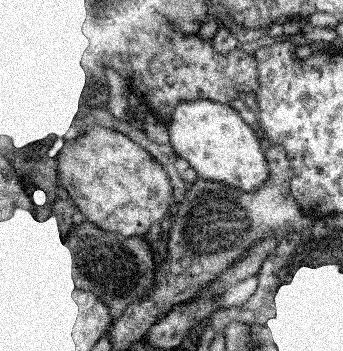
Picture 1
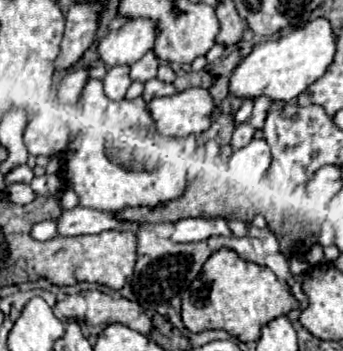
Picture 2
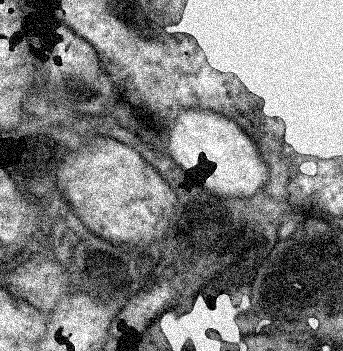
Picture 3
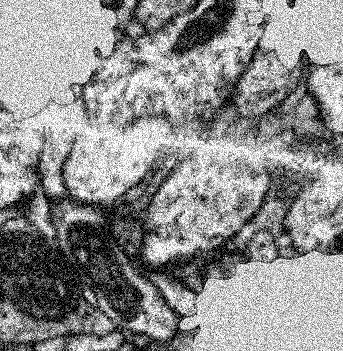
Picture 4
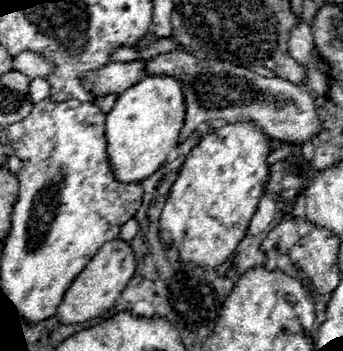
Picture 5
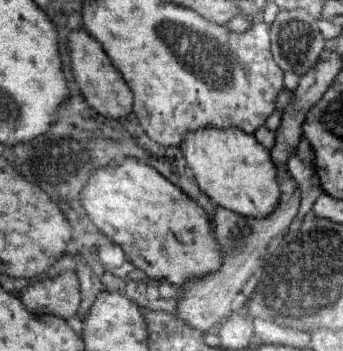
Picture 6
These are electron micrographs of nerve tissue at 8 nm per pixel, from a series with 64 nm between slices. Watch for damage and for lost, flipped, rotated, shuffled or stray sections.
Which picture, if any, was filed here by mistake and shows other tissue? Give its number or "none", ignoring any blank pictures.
2

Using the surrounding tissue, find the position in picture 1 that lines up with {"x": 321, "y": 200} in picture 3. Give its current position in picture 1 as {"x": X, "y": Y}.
{"x": 328, "y": 195}

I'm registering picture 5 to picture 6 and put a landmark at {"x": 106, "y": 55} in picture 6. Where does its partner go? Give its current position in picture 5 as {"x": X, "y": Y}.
{"x": 75, "y": 273}

